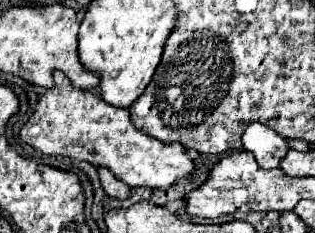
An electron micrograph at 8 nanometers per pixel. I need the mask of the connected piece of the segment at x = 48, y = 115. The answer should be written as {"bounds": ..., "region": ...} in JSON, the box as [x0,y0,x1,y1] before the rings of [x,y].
{"bounds":[20,71,194,189],"region":[[[54,71],[54,89],[48,89],[46,95],[40,97],[34,115],[22,127],[20,137],[42,153],[56,153],[88,161],[96,167],[106,167],[130,187],[144,185],[152,189],[168,189],[180,179],[192,179],[194,175],[194,163],[186,155],[184,145],[166,145],[144,135],[134,127],[128,109],[108,105],[94,91],[72,87],[70,79],[60,71]]]}

